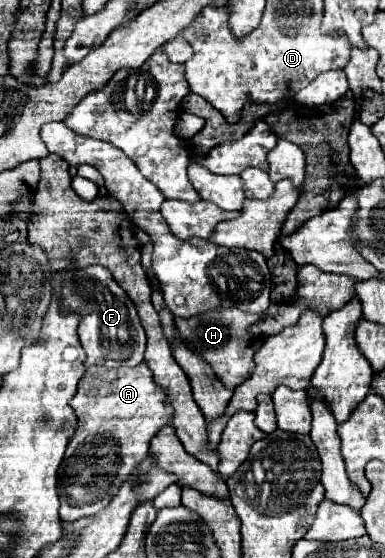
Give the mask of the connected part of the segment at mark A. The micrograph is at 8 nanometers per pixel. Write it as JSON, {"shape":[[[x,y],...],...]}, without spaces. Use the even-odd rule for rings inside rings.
{"shape":[[[142,361],[140,365],[136,365],[136,367],[116,367],[109,369],[104,366],[91,366],[87,368],[84,377],[82,377],[80,383],[78,383],[78,393],[74,395],[74,399],[70,399],[70,407],[74,409],[74,413],[76,413],[76,417],[78,417],[78,425],[76,425],[74,437],[70,439],[70,443],[68,443],[68,447],[66,447],[66,455],[64,455],[64,461],[62,461],[60,471],[58,471],[58,495],[60,495],[60,503],[62,503],[62,505],[60,505],[60,519],[72,523],[72,521],[76,521],[76,519],[80,519],[80,517],[98,513],[100,509],[104,509],[104,507],[116,497],[116,493],[118,493],[118,489],[122,487],[122,483],[130,479],[130,473],[132,473],[132,471],[136,469],[136,465],[148,455],[152,437],[154,437],[164,425],[168,425],[168,423],[172,421],[174,407],[168,403],[168,391],[154,381],[154,375],[152,375],[150,367],[148,367],[144,361]]]}

